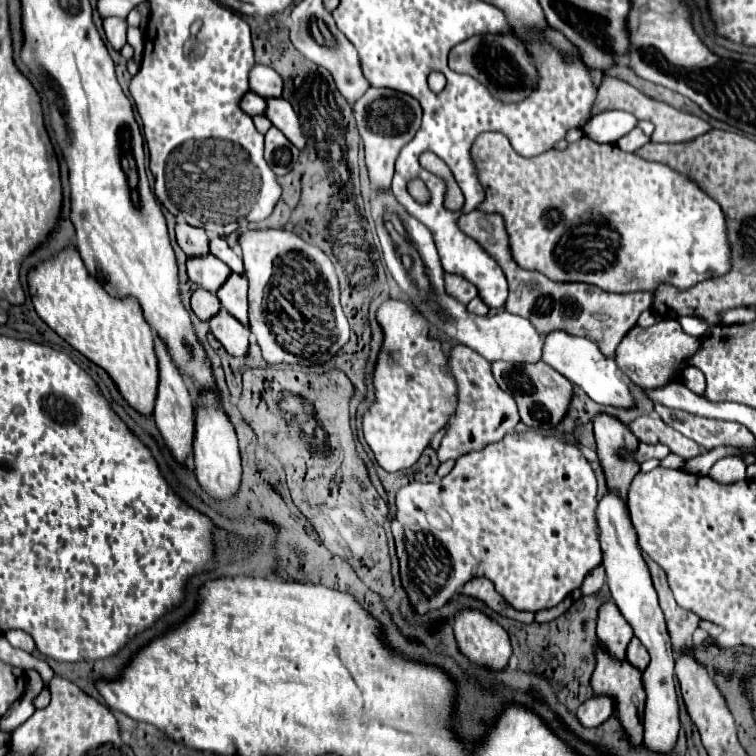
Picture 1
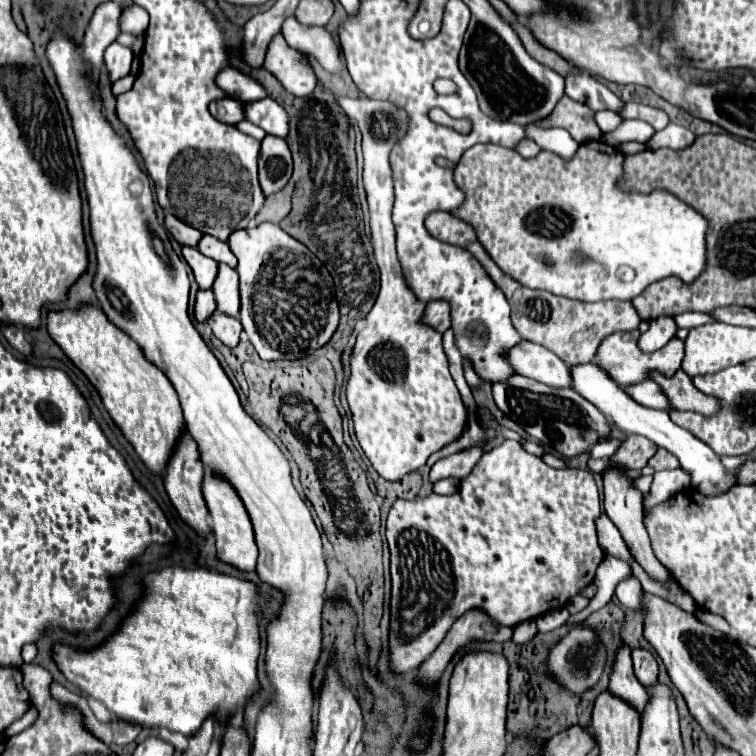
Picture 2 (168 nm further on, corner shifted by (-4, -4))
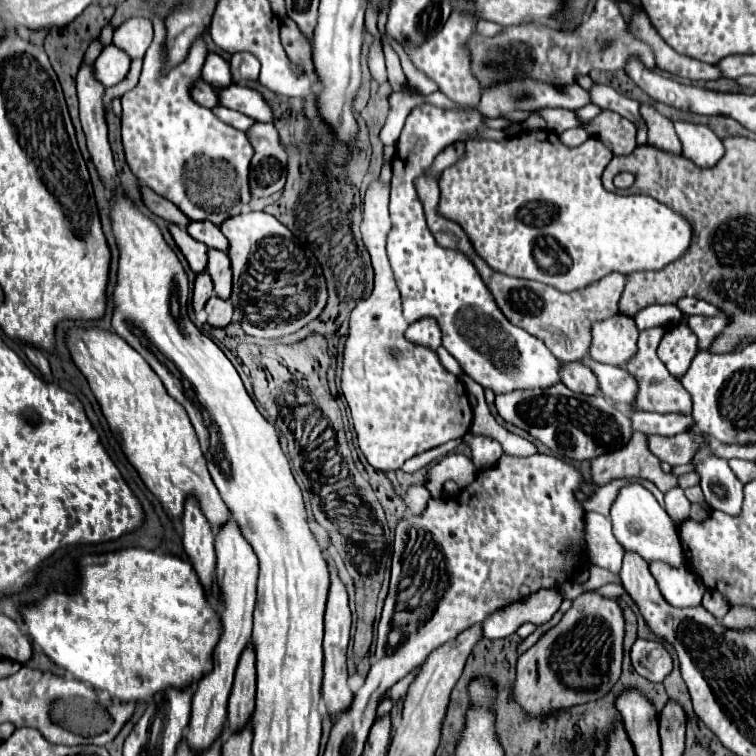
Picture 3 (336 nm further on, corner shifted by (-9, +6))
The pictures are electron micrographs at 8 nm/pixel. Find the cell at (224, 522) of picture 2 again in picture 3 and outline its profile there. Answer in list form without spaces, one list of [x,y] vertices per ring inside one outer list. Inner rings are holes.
[[[232,516],[216,532],[216,556],[218,556],[216,576],[222,592],[218,612],[222,612],[222,622],[226,630],[222,632],[222,642],[218,642],[218,650],[214,650],[214,670],[198,682],[198,688],[192,696],[192,716],[186,730],[186,744],[196,754],[202,754],[208,748],[212,748],[214,742],[224,734],[222,728],[226,728],[226,708],[232,690],[234,670],[238,666],[242,650],[250,644],[252,638],[252,620],[254,620],[252,614],[256,606],[256,582],[260,568],[254,548],[244,538],[242,528]]]

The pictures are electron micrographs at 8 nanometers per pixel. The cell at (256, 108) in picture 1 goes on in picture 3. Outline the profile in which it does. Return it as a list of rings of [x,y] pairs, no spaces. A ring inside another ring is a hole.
[[[196,82],[196,86],[194,86],[194,100],[196,100],[200,106],[206,106],[206,108],[216,108],[216,106],[220,106],[218,92],[216,92],[208,82]]]

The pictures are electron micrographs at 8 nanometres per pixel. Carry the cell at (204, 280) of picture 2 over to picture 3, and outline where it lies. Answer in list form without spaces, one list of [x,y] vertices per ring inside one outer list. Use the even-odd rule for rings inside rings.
[[[170,224],[170,232],[178,244],[178,248],[182,250],[182,254],[186,256],[190,268],[198,274],[198,272],[204,272],[206,270],[206,264],[208,264],[208,246],[194,240],[186,230]]]

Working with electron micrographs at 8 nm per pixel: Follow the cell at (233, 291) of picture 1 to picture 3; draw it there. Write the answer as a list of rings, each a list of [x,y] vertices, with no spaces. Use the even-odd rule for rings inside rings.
[[[208,250],[208,268],[206,272],[212,276],[214,282],[214,292],[228,300],[232,294],[232,266],[230,266],[230,258],[226,252],[220,250]]]

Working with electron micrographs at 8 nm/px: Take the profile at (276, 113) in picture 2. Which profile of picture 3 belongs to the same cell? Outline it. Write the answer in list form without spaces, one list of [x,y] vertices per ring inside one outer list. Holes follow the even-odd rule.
[[[234,84],[220,92],[222,92],[222,106],[230,110],[238,110],[254,118],[256,122],[274,122],[274,110],[258,90],[242,84]]]

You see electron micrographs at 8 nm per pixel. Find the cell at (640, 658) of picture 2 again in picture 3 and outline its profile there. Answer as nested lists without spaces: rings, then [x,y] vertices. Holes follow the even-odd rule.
[[[636,640],[632,646],[634,670],[650,682],[662,682],[672,670],[672,656],[660,642]]]

